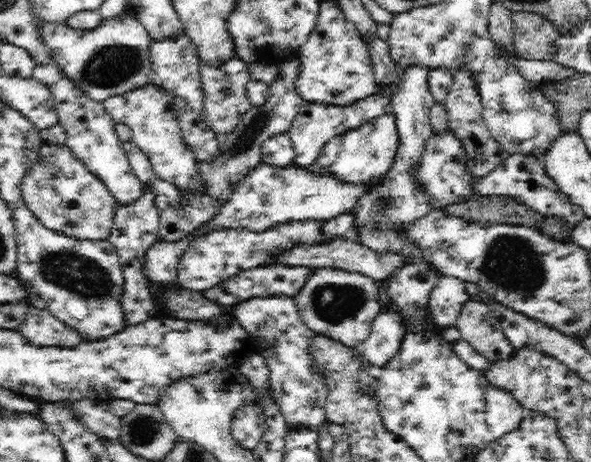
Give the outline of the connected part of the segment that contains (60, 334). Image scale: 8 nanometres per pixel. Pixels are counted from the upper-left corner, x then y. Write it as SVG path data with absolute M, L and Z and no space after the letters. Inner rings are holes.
M32 306L26 320L16 330L36 347L75 347L83 342L76 329L69 328L48 309L40 306Z

